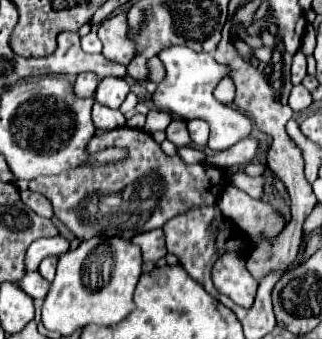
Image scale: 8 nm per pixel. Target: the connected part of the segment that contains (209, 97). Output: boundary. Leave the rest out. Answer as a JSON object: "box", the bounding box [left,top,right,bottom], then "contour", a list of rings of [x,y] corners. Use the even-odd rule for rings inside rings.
{"box":[152,47,252,151],"contour":[[[168,47],[164,51],[160,51],[160,61],[166,69],[166,77],[158,83],[154,95],[152,95],[152,103],[154,107],[168,111],[174,117],[180,117],[184,121],[188,119],[204,119],[210,125],[210,143],[208,147],[212,151],[224,151],[230,145],[238,143],[240,139],[246,139],[252,131],[252,121],[240,113],[238,109],[220,103],[212,93],[216,89],[216,85],[226,79],[230,75],[228,65],[220,65],[210,53],[196,53],[188,47]]]}

